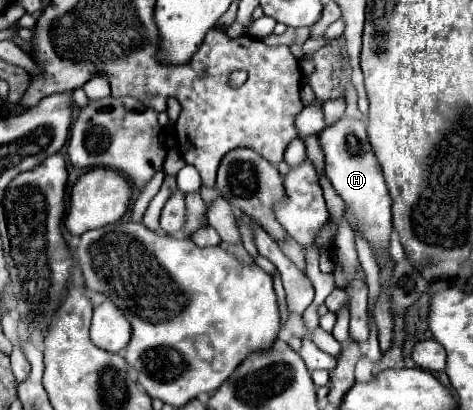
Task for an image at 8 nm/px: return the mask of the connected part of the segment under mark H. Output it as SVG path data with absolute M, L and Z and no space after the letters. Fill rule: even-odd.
M342 116L338 122L326 126L324 130L318 132L318 142L326 158L326 176L330 178L334 190L340 194L340 198L348 204L348 208L354 212L358 228L362 236L368 240L374 252L380 254L380 258L386 258L388 250L388 236L392 230L392 220L390 220L390 194L388 186L384 182L382 170L378 160L374 158L374 152L370 150L368 136L366 136L366 126L364 122L356 118ZM354 134L358 136L360 142L360 154L352 154L346 144L346 136Z

